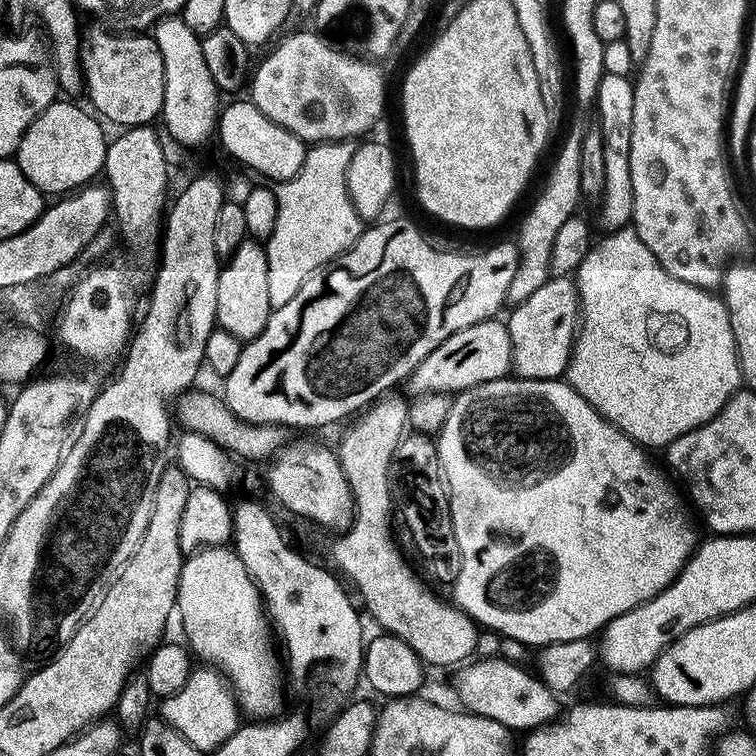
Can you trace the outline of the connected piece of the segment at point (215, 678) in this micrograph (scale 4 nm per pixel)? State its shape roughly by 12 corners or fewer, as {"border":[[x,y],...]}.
{"border":[[193,670],[159,715],[201,754],[242,724],[231,687]]}

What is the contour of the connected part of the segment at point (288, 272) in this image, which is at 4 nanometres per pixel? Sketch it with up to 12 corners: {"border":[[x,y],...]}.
{"border":[[313,144],[275,189],[273,307],[351,248],[353,145]]}

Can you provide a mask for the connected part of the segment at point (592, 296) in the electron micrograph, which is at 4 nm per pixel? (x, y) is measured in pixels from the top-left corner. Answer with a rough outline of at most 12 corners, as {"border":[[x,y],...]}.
{"border":[[635,228],[574,273],[568,385],[645,449],[741,387],[719,295]]}

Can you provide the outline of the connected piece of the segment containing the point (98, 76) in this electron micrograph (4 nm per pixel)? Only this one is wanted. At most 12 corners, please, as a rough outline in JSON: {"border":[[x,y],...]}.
{"border":[[85,27],[95,115],[124,130],[164,110],[151,35]]}

